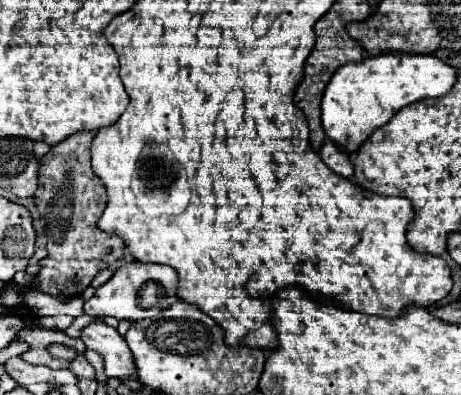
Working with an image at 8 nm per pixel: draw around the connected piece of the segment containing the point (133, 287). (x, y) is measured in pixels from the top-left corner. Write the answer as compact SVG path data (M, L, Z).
M129 262L115 270L109 282L95 290L95 296L85 302L85 314L91 316L115 316L117 320L143 320L155 318L161 310L181 302L177 296L177 274L175 268L165 264L145 264L145 262Z

